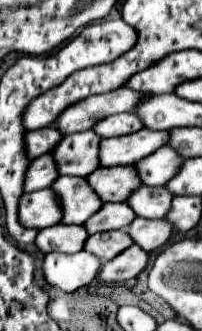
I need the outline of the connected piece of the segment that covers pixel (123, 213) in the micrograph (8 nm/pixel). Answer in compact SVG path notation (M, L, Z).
M109 202L95 216L91 216L85 222L85 228L87 228L89 234L109 232L109 230L123 230L135 218L137 218L137 214L131 212L131 206L127 206L127 202Z

